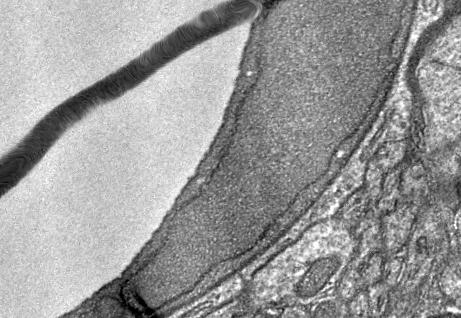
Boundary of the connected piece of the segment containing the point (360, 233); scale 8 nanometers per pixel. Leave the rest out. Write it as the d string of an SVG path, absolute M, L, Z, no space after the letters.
M374 208L353 228L353 236L355 254L348 268L360 269L372 254L381 252L383 247L382 225Z

